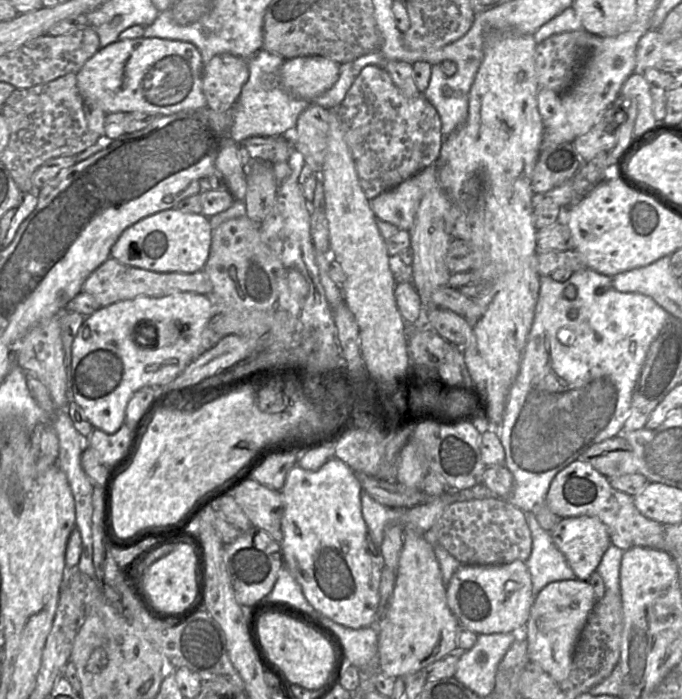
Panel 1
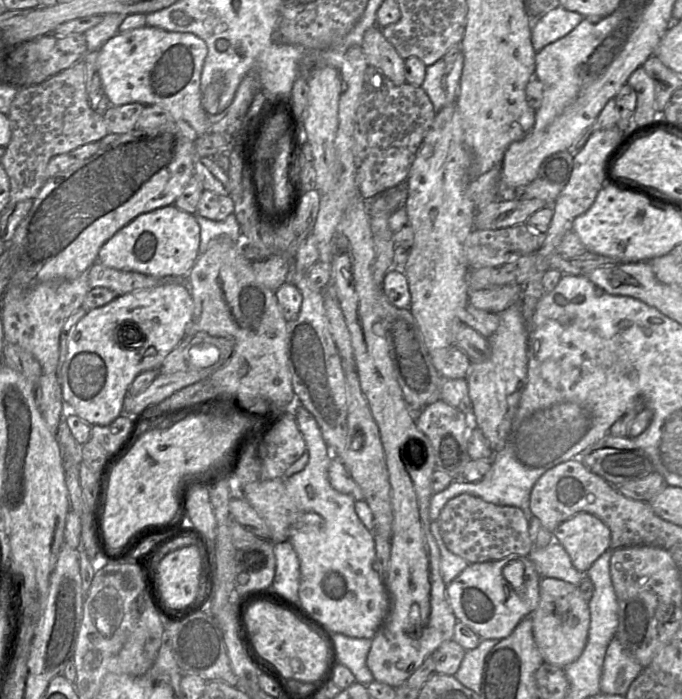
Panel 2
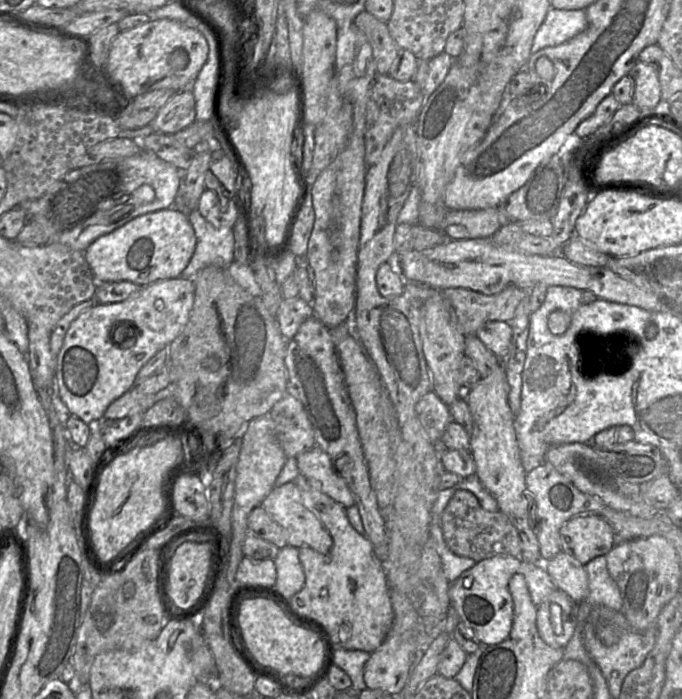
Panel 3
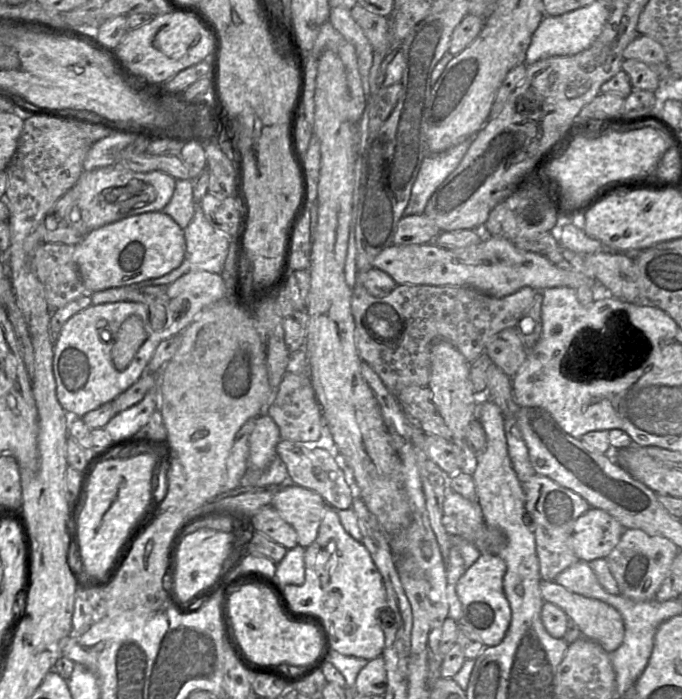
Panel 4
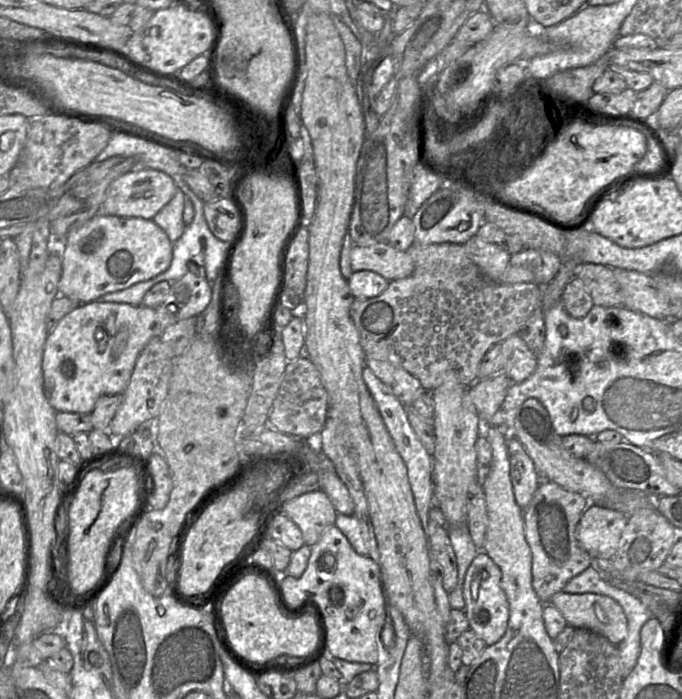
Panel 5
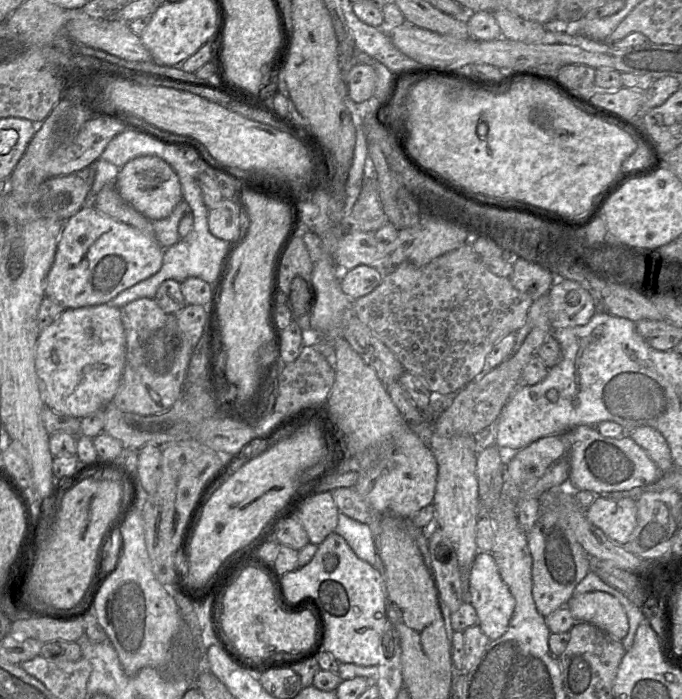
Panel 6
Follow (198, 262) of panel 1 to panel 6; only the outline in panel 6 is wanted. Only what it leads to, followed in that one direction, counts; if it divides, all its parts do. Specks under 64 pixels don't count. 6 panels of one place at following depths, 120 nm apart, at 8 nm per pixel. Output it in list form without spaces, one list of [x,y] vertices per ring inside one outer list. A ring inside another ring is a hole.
[[[84,206],[63,224],[54,262],[45,281],[45,297],[61,304],[65,309],[106,304],[119,293],[159,271],[164,249],[135,228],[102,214],[93,206]]]

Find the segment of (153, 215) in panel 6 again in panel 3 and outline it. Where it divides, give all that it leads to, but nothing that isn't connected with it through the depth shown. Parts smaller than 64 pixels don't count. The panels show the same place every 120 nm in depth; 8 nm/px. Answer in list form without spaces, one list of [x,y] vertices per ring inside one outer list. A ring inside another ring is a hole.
[[[150,150],[129,157],[105,159],[99,163],[68,172],[40,198],[28,205],[28,221],[39,222],[49,236],[49,243],[61,243],[84,252],[97,238],[109,234],[132,219],[173,206],[183,173]]]

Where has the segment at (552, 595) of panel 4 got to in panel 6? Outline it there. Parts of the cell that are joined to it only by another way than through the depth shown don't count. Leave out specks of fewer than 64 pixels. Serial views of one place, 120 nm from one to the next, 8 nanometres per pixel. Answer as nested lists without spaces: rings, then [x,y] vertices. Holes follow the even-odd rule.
[[[605,592],[572,596],[566,606],[575,621],[593,624],[618,640],[623,640],[628,633],[628,618],[623,607]]]

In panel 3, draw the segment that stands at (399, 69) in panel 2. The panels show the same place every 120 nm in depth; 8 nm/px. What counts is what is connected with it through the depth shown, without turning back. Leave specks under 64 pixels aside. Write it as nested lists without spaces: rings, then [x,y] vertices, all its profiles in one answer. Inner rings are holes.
[[[366,10],[356,16],[354,23],[364,33],[372,47],[377,73],[388,74],[399,48],[389,33],[387,23]]]

